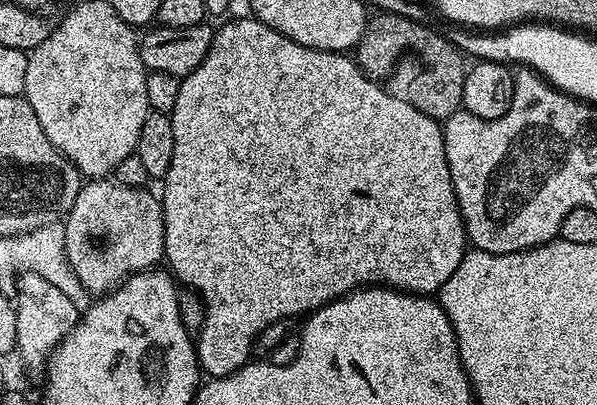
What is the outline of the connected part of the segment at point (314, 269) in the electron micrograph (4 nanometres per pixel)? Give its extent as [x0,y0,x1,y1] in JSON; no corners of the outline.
[162,17,470,379]

